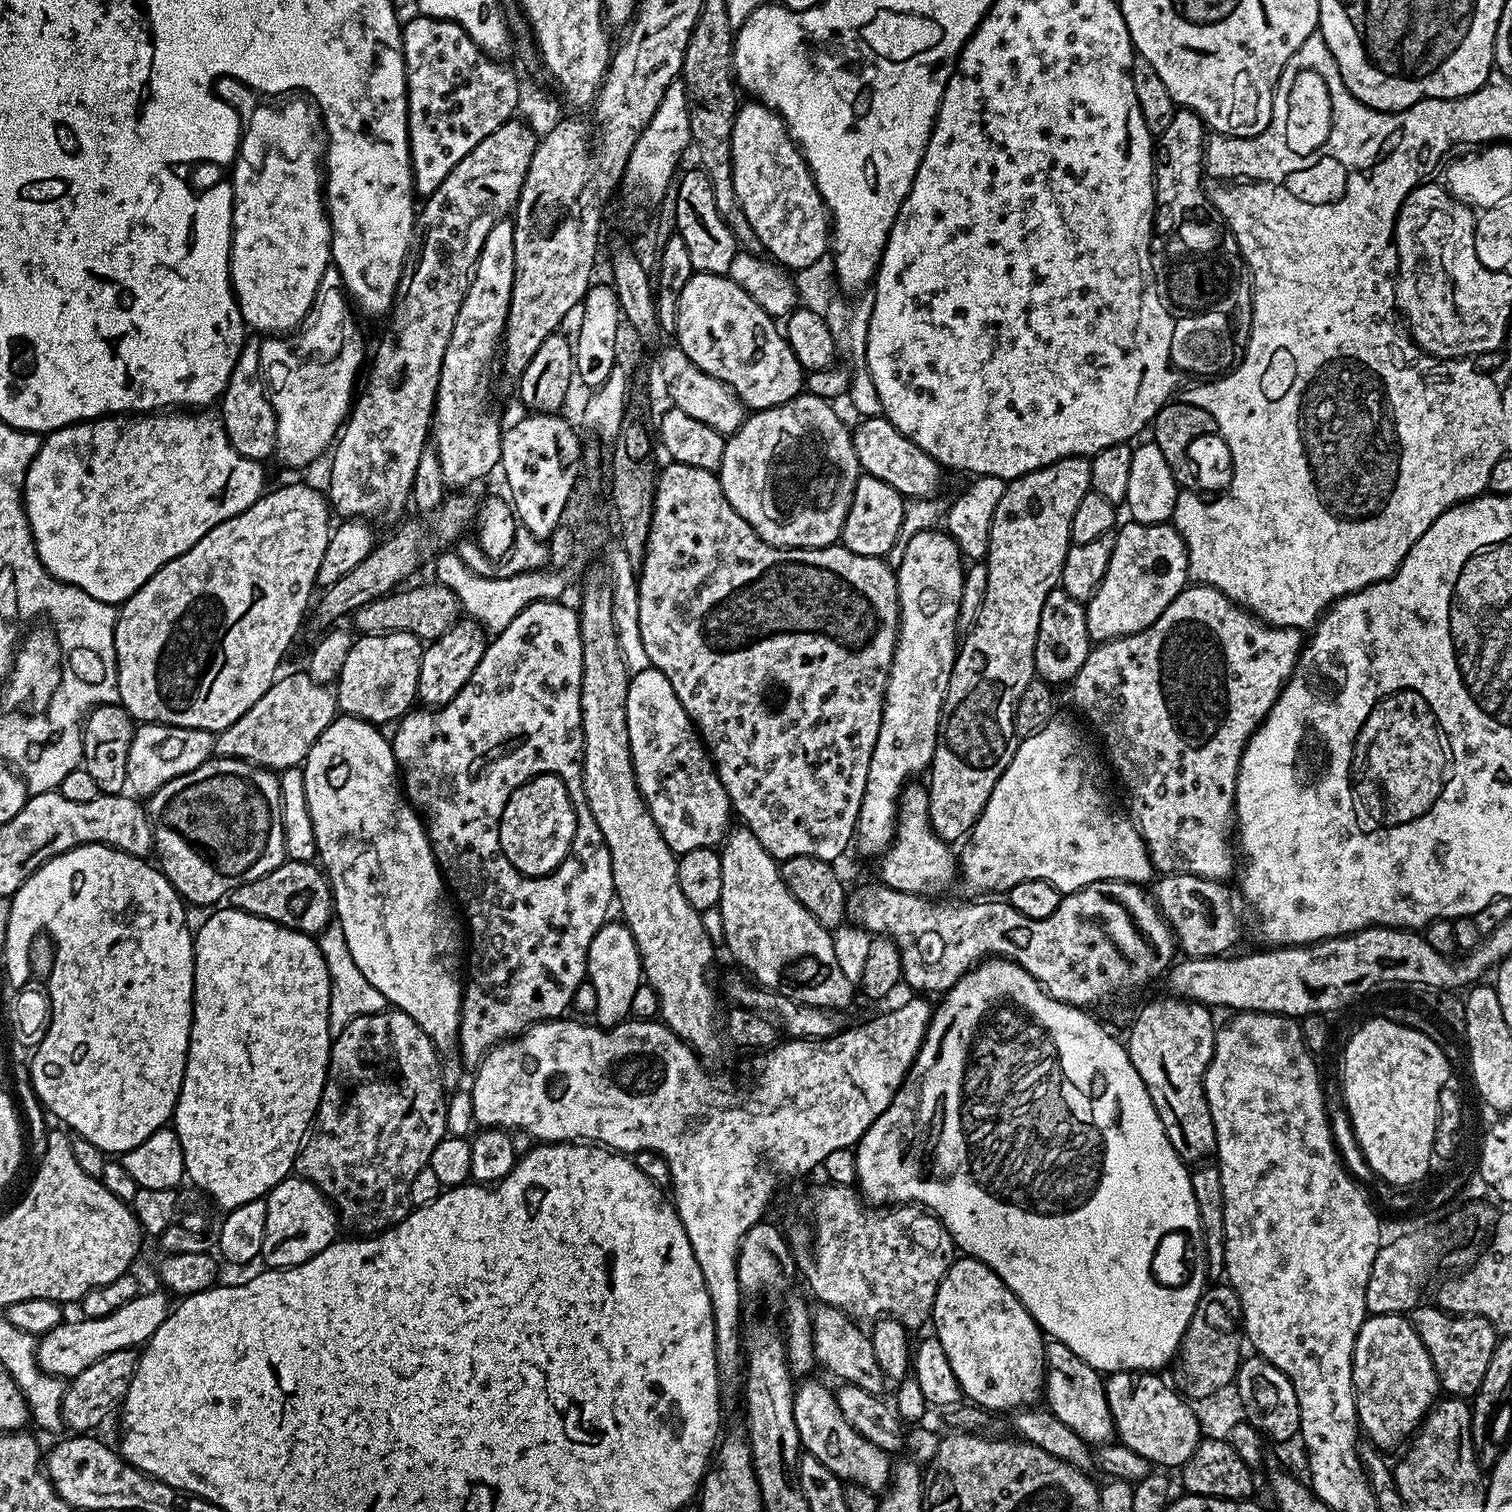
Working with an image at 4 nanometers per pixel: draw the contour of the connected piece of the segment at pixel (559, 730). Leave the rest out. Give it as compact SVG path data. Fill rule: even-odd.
M557 600L536 601L532 605L526 606L518 614L510 626L506 626L506 630L501 633L493 635L488 641L488 649L482 654L482 662L478 662L478 666L474 670L474 674L470 674L470 678L466 682L466 686L462 686L462 690L458 690L458 694L454 694L454 698L450 702L446 702L440 708L431 710L420 710L424 712L416 712L417 710L409 711L407 714L400 717L398 723L395 725L396 733L391 733L390 743L392 746L392 753L396 759L396 767L402 773L402 788L406 793L407 799L422 813L423 819L426 821L428 829L428 840L432 843L432 853L436 859L436 865L440 867L444 874L447 887L450 889L451 895L457 896L460 899L460 904L464 907L462 911L462 920L466 925L467 935L470 937L470 947L466 952L466 979L462 984L462 995L460 997L460 1035L458 1037L458 1056L465 1065L471 1066L479 1065L480 1061L487 1056L491 1048L495 1048L497 1044L511 1040L514 1036L519 1036L525 1028L529 1025L539 1024L541 1020L554 1020L563 1017L565 1013L571 1009L572 999L574 998L574 990L578 990L580 984L585 983L586 973L588 970L588 947L594 938L594 934L598 934L600 927L609 919L608 907L613 907L614 893L612 891L612 863L610 862L610 850L606 846L606 838L602 838L602 830L598 830L598 822L594 822L594 814L590 814L590 806L586 802L586 794L584 793L584 731L582 730L582 710L580 709L580 695L582 694L582 638L580 637L580 613L575 607L567 608L564 602ZM541 774L551 774L561 778L566 778L568 786L568 793L572 799L572 809L576 811L576 833L572 839L572 845L568 851L567 858L555 868L553 872L548 873L547 876L524 876L511 864L506 858L506 854L500 845L500 819L502 818L502 810L506 806L506 802L510 798L510 794L514 794L514 790L518 790L518 786L522 786L526 781L531 780L533 776Z

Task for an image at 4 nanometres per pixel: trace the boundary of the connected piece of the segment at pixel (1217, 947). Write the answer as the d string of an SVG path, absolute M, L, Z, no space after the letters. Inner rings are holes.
M1177 872L1161 875L1159 879L1155 881L1154 903L1168 921L1175 943L1185 957L1223 956L1235 949L1232 947L1240 940L1242 900L1227 888L1227 883Z

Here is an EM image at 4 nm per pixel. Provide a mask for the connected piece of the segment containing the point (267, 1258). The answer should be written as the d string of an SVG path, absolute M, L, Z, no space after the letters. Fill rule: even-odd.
M290 1174L278 1182L266 1197L266 1234L262 1237L260 1260L268 1268L292 1268L326 1250L338 1236L335 1208L316 1186L304 1177Z

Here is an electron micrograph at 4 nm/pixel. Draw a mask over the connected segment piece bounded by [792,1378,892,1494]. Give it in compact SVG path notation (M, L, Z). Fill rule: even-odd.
M803 1379L793 1391L792 1409L801 1447L807 1455L817 1458L828 1470L834 1471L841 1480L877 1494L883 1493L891 1481L892 1461L889 1453L862 1438L846 1421L835 1393L812 1379Z

